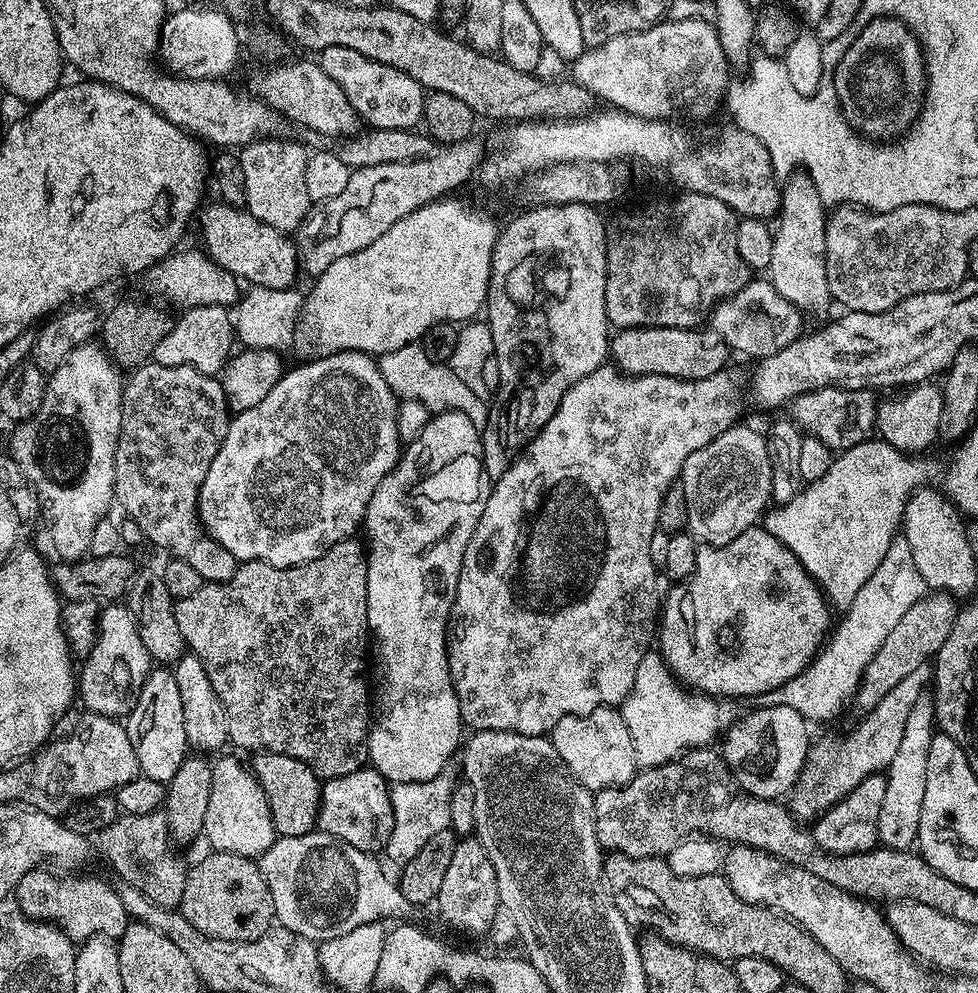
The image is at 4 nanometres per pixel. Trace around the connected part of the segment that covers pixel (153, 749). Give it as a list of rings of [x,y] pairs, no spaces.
[[[164,666],[149,671],[138,702],[126,717],[126,727],[130,746],[134,746],[134,754],[138,758],[140,775],[167,785],[174,774],[178,774],[178,766],[182,766],[190,752],[186,722],[182,718],[182,694],[178,694],[175,671]]]

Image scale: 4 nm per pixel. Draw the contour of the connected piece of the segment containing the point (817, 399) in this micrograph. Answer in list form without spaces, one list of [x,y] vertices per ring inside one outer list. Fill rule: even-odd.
[[[833,386],[819,388],[814,392],[807,392],[805,396],[798,396],[794,401],[796,413],[794,419],[801,429],[809,436],[816,436],[826,446],[833,450],[843,450],[858,446],[869,435],[868,432],[877,427],[878,400],[866,388],[846,388]]]

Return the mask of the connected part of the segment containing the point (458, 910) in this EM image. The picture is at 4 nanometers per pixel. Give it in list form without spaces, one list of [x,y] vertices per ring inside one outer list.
[[[472,836],[457,841],[449,869],[442,878],[442,890],[438,890],[434,901],[443,924],[456,932],[487,933],[499,905],[497,874],[485,848]]]

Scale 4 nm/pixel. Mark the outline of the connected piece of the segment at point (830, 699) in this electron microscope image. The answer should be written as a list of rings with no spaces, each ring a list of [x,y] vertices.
[[[903,534],[893,536],[886,558],[878,562],[878,570],[866,578],[866,586],[854,594],[854,602],[847,605],[844,621],[835,625],[830,639],[816,654],[816,659],[803,668],[790,682],[777,688],[774,696],[779,703],[798,710],[809,722],[832,720],[855,697],[856,689],[864,678],[870,658],[878,654],[882,642],[890,635],[890,630],[898,626],[899,620],[906,615],[906,610],[914,606],[926,594],[926,585],[918,566],[914,566],[914,554],[910,554],[910,542]]]

